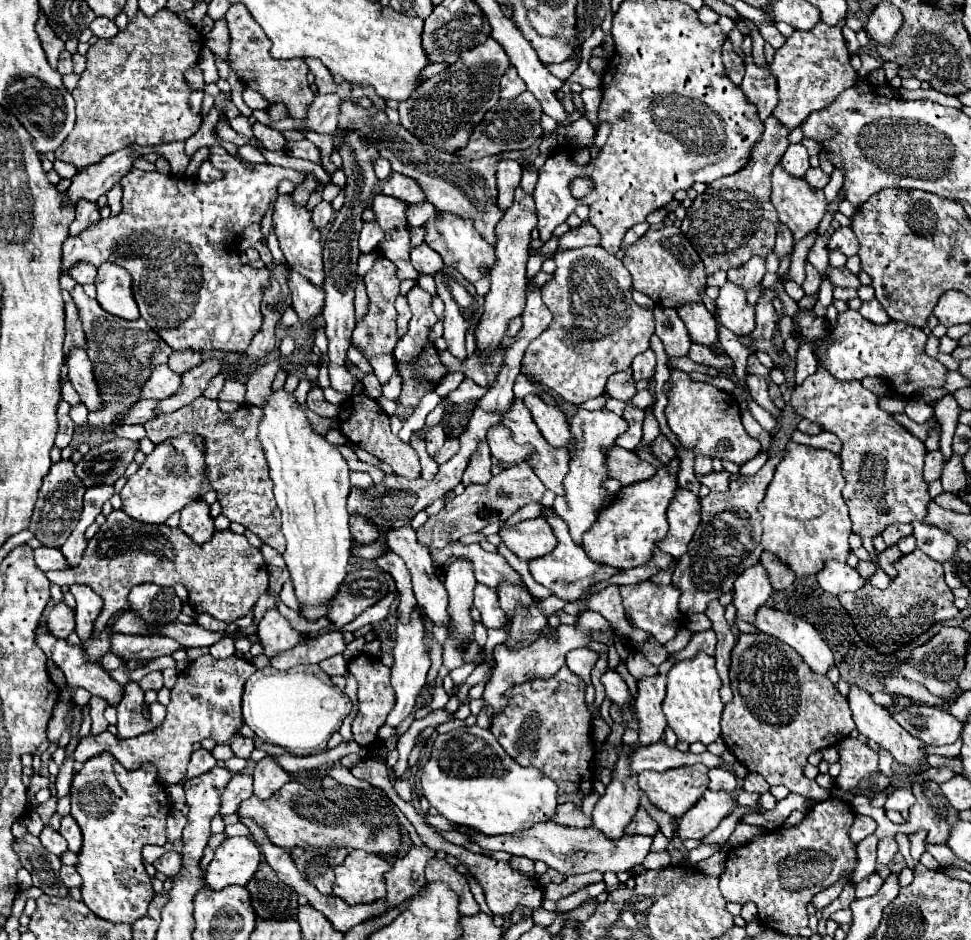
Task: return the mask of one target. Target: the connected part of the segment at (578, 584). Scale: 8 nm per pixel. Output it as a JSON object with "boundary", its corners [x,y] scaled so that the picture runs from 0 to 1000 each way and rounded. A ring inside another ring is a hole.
{"boundary":[[[566,540],[562,543],[562,553],[564,553],[564,557],[568,560],[573,572],[575,572],[575,581],[573,581],[566,589],[562,589],[560,594],[550,594],[550,596],[544,598],[544,600],[546,600],[546,611],[550,613],[550,617],[556,619],[556,621],[560,621],[564,628],[568,628],[568,632],[573,632],[573,634],[579,636],[579,638],[591,640],[591,638],[595,638],[595,634],[599,632],[601,626],[606,626],[606,623],[610,623],[612,619],[618,619],[618,617],[622,617],[622,615],[628,615],[628,613],[632,613],[632,611],[636,609],[636,606],[628,604],[628,602],[618,602],[618,600],[610,598],[610,596],[604,591],[604,587],[601,587],[597,581],[593,581],[593,577],[589,577],[587,568],[585,568],[585,560],[583,560],[583,557],[579,555],[579,551],[577,551],[573,545],[568,545]]]}

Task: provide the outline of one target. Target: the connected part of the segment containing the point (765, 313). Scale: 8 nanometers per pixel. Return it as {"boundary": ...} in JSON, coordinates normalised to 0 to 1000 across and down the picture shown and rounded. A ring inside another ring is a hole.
{"boundary":[[[787,306],[783,311],[783,317],[779,321],[779,351],[772,355],[772,360],[795,360],[799,349],[799,330],[795,326],[795,319],[801,317],[797,306]]]}

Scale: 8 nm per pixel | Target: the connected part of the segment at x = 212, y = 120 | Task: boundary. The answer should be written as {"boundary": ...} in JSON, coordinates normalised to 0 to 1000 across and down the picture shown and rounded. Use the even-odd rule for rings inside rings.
{"boundary":[[[220,113],[218,115],[218,123],[210,123],[208,126],[208,134],[204,136],[204,140],[198,147],[192,149],[192,164],[194,166],[200,166],[202,160],[208,157],[208,155],[229,155],[235,164],[239,164],[239,166],[243,166],[243,168],[249,170],[249,166],[245,164],[245,155],[243,153],[222,147],[222,130],[225,130],[225,126],[227,126],[227,119]]]}

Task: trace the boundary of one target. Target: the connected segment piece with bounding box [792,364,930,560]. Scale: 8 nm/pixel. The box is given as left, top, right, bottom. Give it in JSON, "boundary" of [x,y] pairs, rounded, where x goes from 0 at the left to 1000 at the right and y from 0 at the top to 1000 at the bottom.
{"boundary":[[[842,387],[842,396],[832,400],[816,417],[818,436],[836,449],[859,460],[867,468],[867,504],[871,517],[867,528],[875,540],[877,566],[886,570],[888,581],[901,596],[904,589],[898,574],[917,557],[937,557],[956,547],[956,515],[952,513],[952,472],[933,455],[904,434],[904,421],[892,415],[884,404],[865,406]]]}

